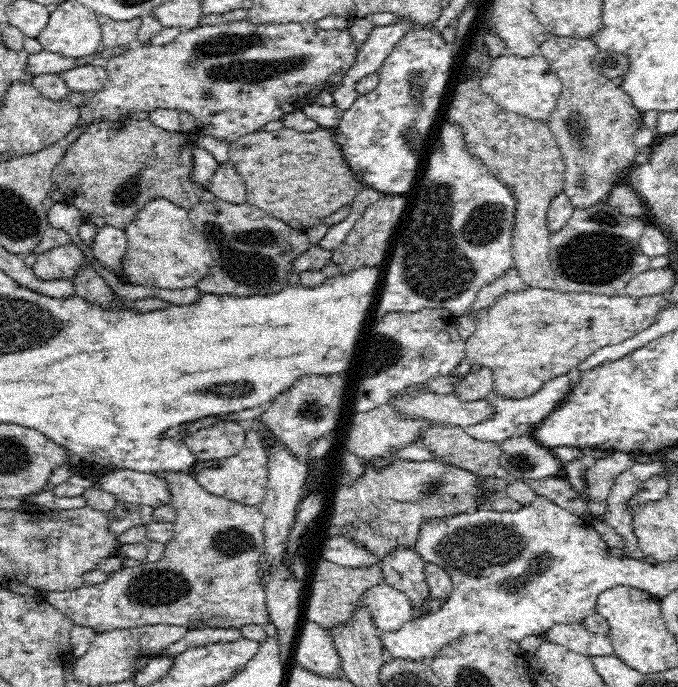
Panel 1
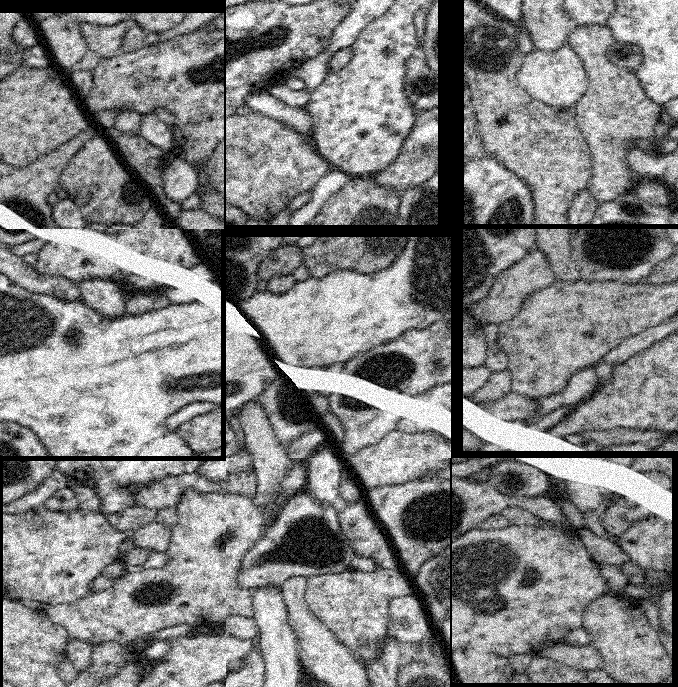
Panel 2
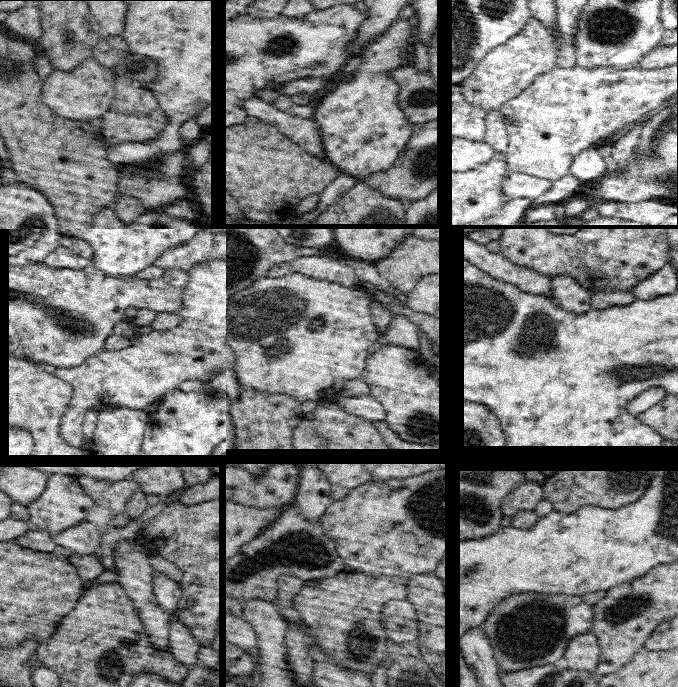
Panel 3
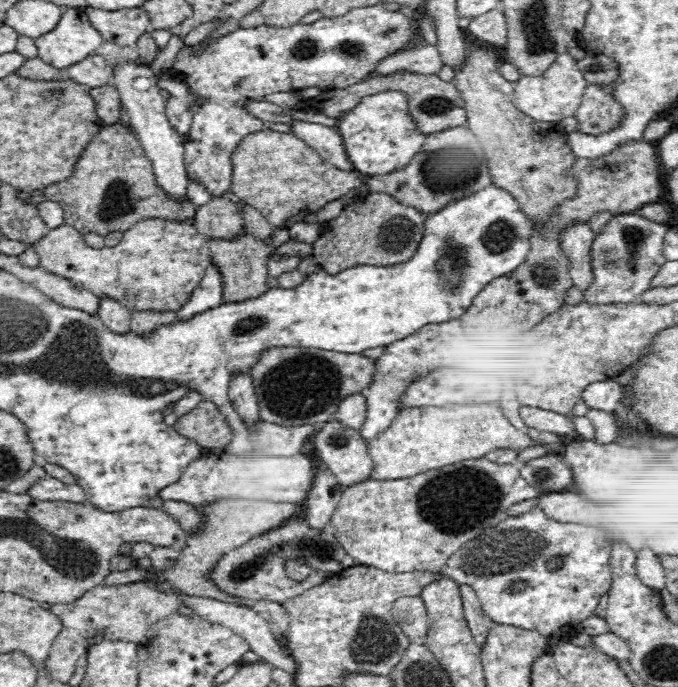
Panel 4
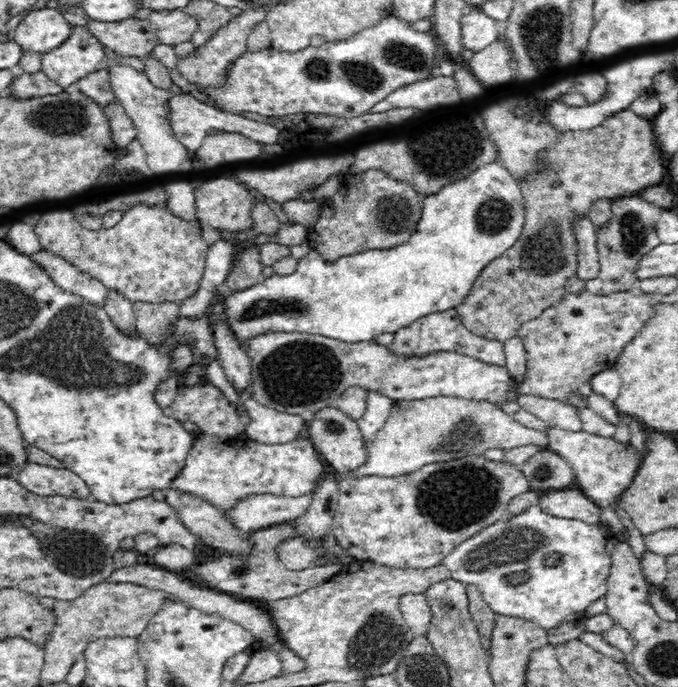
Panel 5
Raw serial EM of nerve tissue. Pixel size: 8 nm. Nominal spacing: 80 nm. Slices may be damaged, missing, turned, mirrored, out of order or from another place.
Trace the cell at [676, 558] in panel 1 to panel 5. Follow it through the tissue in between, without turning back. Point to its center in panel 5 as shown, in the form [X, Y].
[674, 542]

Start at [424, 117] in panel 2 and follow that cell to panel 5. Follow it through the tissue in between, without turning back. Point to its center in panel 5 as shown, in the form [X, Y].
[436, 145]

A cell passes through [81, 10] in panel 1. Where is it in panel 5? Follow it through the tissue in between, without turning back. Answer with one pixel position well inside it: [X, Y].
[72, 62]

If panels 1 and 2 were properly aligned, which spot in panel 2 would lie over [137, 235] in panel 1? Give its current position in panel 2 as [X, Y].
[144, 228]

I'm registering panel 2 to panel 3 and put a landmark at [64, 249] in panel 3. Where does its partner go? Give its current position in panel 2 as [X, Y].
[62, 492]

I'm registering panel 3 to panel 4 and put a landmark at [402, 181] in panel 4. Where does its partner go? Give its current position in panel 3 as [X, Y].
[386, 176]

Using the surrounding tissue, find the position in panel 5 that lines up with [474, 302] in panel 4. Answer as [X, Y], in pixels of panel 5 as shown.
[470, 287]

